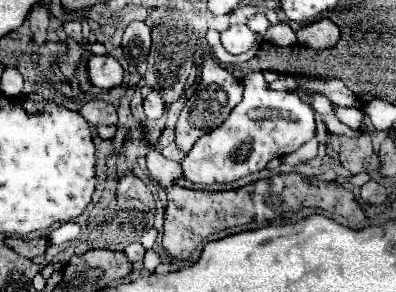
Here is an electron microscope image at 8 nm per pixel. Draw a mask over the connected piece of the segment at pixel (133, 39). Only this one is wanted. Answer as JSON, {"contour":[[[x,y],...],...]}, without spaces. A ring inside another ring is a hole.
{"contour":[[[134,21],[126,27],[122,37],[122,49],[128,63],[144,63],[150,51],[150,27],[142,21]]]}

